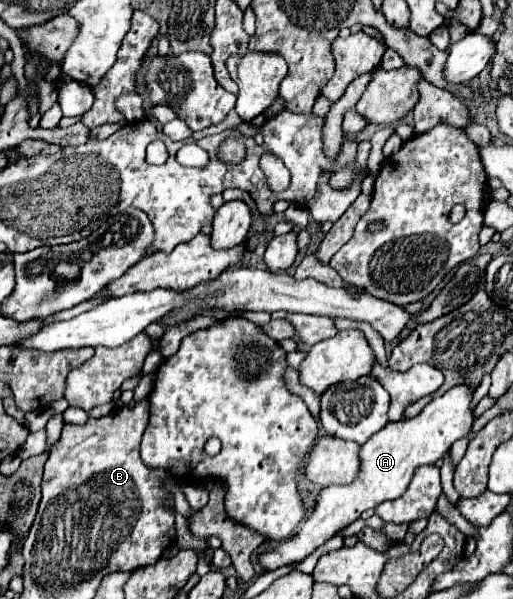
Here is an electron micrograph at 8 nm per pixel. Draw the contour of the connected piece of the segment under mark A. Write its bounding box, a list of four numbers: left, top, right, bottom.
[259,384,475,570]

